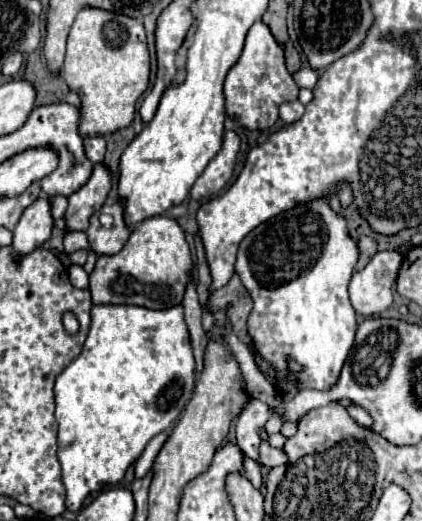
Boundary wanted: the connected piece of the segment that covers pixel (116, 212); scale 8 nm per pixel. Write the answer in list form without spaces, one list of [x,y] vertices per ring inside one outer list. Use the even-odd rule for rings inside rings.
[[[122,197],[116,199],[112,205],[104,205],[98,213],[94,213],[92,219],[90,219],[90,227],[86,231],[88,241],[90,241],[90,249],[96,255],[114,255],[114,253],[118,253],[124,247],[124,243],[128,241],[130,233],[132,231],[126,225],[126,219],[124,219],[124,213],[122,213]],[[102,213],[108,213],[112,217],[110,227],[104,227],[100,223]]]

